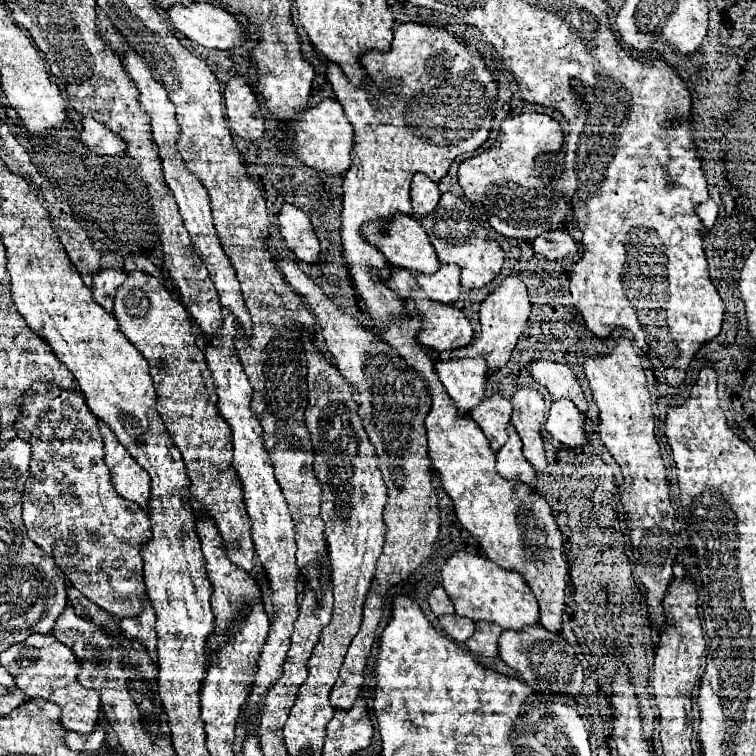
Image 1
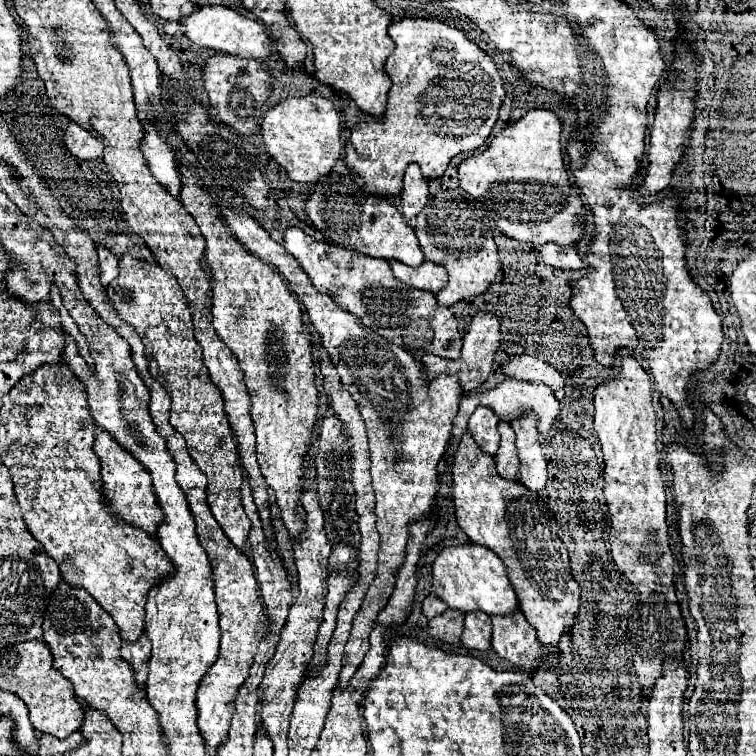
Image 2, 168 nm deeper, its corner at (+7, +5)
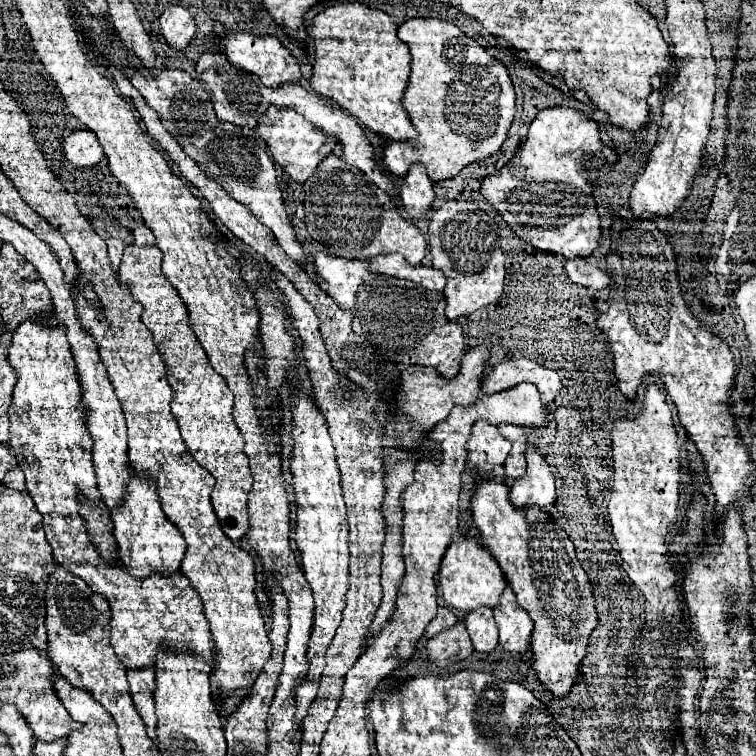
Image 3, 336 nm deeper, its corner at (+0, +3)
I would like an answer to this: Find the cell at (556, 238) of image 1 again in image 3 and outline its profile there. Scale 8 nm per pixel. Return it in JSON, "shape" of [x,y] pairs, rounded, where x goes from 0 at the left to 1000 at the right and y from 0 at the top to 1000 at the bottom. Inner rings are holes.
{"shape":[[[762,339],[762,341],[749,341],[746,344],[746,357],[751,362],[751,368],[759,376],[767,378],[778,378],[778,381],[788,381],[796,384],[807,376],[807,365],[802,360],[796,360],[794,354],[778,349],[772,341]]]}

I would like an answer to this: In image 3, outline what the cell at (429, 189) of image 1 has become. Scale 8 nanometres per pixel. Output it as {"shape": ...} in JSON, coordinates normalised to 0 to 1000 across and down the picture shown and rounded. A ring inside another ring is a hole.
{"shape":[[[558,217],[542,220],[529,249],[529,262],[532,262],[532,272],[545,288],[556,288],[569,280],[574,251],[571,251],[571,238],[566,235],[563,222]]]}

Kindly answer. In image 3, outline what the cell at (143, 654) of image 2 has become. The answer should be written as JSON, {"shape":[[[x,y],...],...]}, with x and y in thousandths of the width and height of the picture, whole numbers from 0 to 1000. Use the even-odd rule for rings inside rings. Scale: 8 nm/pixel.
{"shape":[[[204,881],[169,886],[169,905],[172,905],[172,918],[180,931],[180,939],[183,944],[188,944],[188,952],[196,963],[196,974],[206,976],[206,944],[204,944],[204,929],[201,929],[201,918],[206,910]]]}

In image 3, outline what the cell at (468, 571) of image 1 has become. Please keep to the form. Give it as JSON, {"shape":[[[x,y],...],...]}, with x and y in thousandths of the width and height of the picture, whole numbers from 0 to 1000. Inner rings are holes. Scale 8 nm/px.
{"shape":[[[606,714],[598,717],[585,738],[582,746],[582,757],[579,757],[579,770],[585,778],[585,791],[601,802],[608,804],[614,810],[630,807],[635,802],[648,802],[656,804],[659,794],[669,778],[669,762],[664,757],[664,751],[659,749],[656,738],[635,720],[630,720],[627,714]]]}

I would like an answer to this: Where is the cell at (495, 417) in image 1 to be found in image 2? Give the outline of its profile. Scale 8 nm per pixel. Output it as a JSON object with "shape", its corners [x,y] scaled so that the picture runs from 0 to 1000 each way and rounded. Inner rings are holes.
{"shape":[[[634,537],[623,553],[620,553],[620,574],[631,585],[631,590],[644,598],[647,603],[655,603],[660,593],[660,571],[657,571],[660,553],[642,537]]]}

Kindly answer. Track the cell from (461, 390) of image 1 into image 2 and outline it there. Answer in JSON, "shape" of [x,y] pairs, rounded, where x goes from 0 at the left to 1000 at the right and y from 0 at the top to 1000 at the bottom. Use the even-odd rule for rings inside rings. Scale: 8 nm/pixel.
{"shape":[[[290,270],[290,286],[300,294],[306,307],[327,331],[343,339],[351,349],[358,349],[374,370],[380,370],[382,384],[401,399],[414,431],[425,442],[425,452],[438,471],[454,513],[472,532],[478,553],[485,563],[488,598],[491,598],[491,643],[496,651],[496,683],[501,701],[501,746],[499,765],[488,775],[488,783],[467,820],[464,841],[456,852],[454,886],[448,894],[448,907],[459,907],[470,884],[478,878],[483,862],[488,860],[488,839],[499,820],[504,804],[509,804],[525,765],[525,754],[536,738],[536,722],[541,714],[538,693],[544,688],[560,688],[581,646],[578,614],[591,595],[597,577],[597,558],[604,548],[607,529],[612,524],[604,497],[578,497],[573,505],[560,503],[560,487],[552,484],[546,471],[533,460],[515,455],[509,447],[483,437],[472,429],[470,418],[448,407],[443,397],[414,381],[403,357],[396,347],[364,317],[356,307],[340,296],[327,280],[311,280],[303,272]]]}

